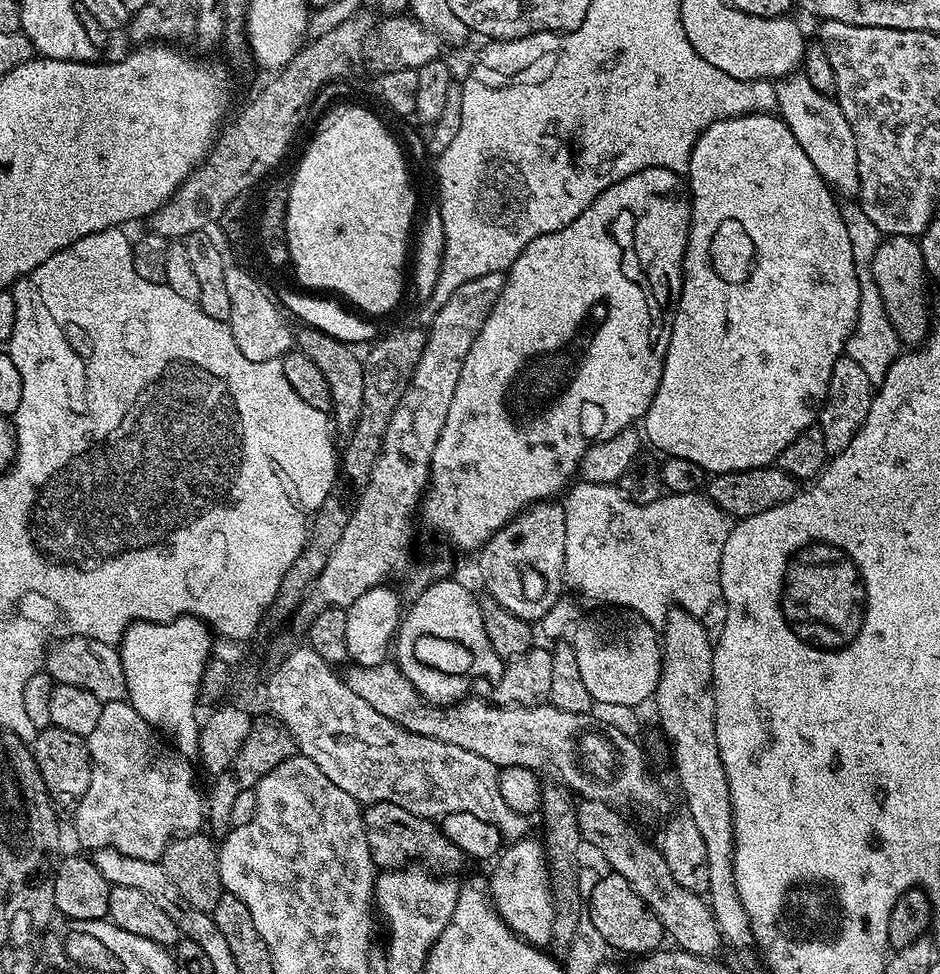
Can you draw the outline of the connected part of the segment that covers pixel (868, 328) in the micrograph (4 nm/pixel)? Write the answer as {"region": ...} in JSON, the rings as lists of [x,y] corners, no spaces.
{"region":[[[844,202],[840,204],[840,213],[842,214],[842,222],[846,222],[846,230],[850,234],[850,246],[854,250],[854,262],[856,263],[856,273],[858,274],[858,318],[856,325],[853,326],[848,341],[844,347],[844,355],[854,358],[854,362],[858,362],[858,366],[862,366],[866,378],[870,378],[870,382],[874,386],[883,384],[888,367],[896,361],[896,357],[901,355],[902,341],[900,336],[894,330],[894,326],[890,322],[890,318],[886,314],[886,306],[882,302],[882,294],[878,292],[878,286],[874,280],[872,273],[872,259],[880,241],[882,234],[878,230],[878,226],[874,226],[870,222],[870,218],[866,218],[866,214],[855,203]]]}

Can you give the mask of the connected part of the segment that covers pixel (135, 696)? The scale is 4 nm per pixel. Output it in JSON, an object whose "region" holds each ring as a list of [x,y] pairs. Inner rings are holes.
{"region":[[[179,616],[165,624],[135,621],[118,642],[122,670],[126,674],[128,703],[185,758],[200,755],[202,720],[199,715],[196,717],[196,708],[200,704],[202,672],[213,655],[212,640],[214,633],[205,621],[196,616]]]}

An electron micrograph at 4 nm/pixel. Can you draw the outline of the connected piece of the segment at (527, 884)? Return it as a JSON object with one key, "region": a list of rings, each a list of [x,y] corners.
{"region":[[[532,839],[509,843],[503,849],[502,855],[495,861],[496,869],[488,880],[488,891],[496,913],[512,932],[535,948],[547,949],[554,934],[554,902],[548,885],[546,849],[539,839]]]}

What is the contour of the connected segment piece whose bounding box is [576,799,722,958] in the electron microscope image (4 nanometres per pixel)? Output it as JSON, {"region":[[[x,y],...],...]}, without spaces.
{"region":[[[581,799],[576,805],[581,841],[587,847],[589,844],[609,864],[607,867],[611,871],[617,872],[626,878],[626,882],[630,882],[630,886],[634,886],[634,894],[638,894],[638,898],[642,898],[642,902],[646,902],[648,909],[659,918],[670,940],[672,936],[671,943],[675,947],[681,952],[715,957],[722,945],[722,937],[707,899],[701,893],[686,890],[686,886],[678,886],[659,847],[643,840],[639,830],[616,812],[619,811],[606,802]]]}

